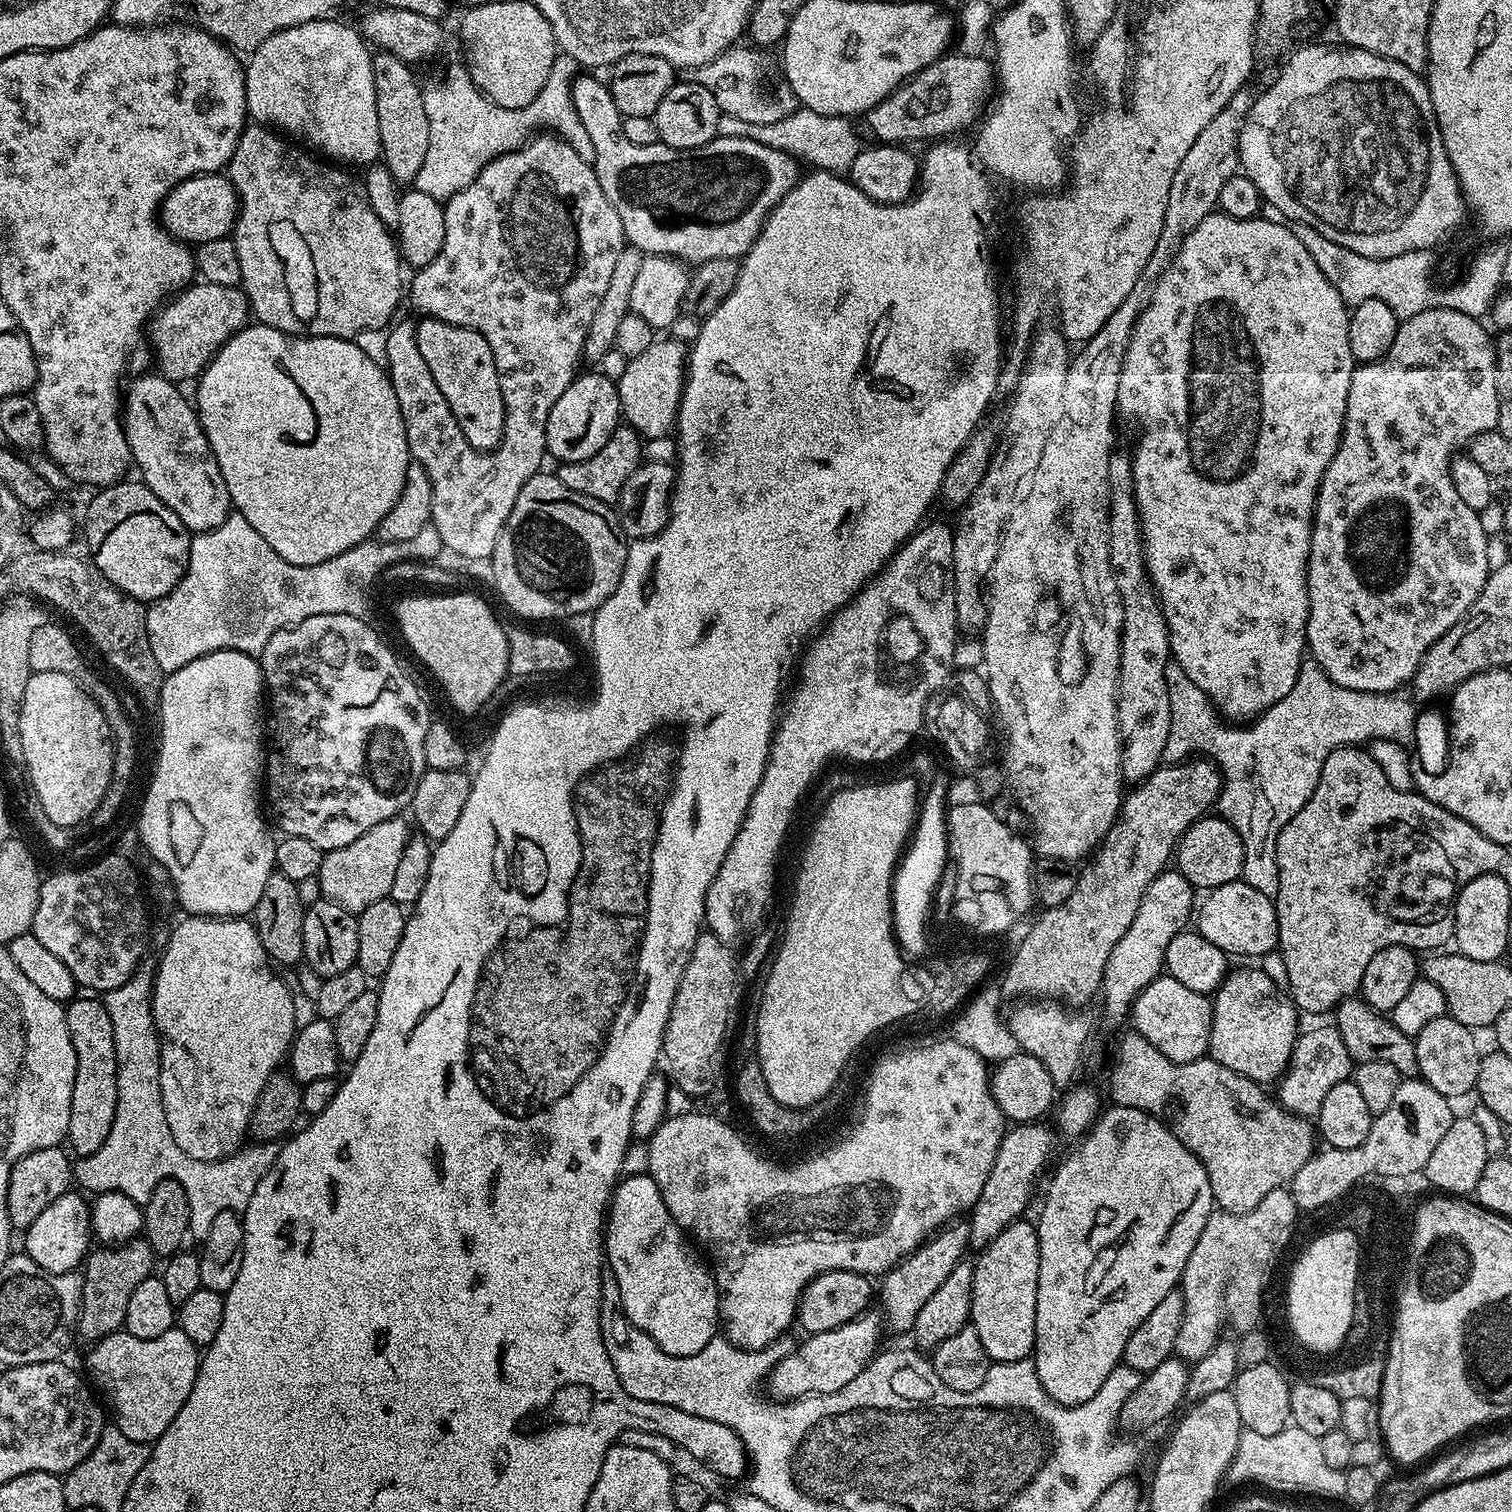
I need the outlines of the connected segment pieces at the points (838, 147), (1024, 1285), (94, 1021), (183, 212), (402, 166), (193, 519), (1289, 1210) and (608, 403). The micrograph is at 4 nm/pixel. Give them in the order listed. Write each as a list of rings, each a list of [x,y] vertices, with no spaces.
[[[803,106],[789,111],[778,122],[759,124],[758,122],[742,122],[742,118],[734,118],[734,114],[722,114],[718,118],[717,136],[726,138],[750,138],[754,142],[762,142],[762,146],[770,146],[774,150],[782,150],[790,154],[796,161],[803,162],[816,170],[835,172],[837,174],[851,173],[854,158],[858,158],[862,141],[856,133],[851,119],[843,116],[827,116],[814,114],[814,110]]]
[[[1028,1218],[1015,1220],[1010,1226],[1006,1226],[1002,1230],[1002,1234],[998,1234],[998,1238],[991,1240],[987,1246],[979,1249],[977,1260],[974,1260],[974,1286],[972,1287],[972,1315],[970,1317],[970,1326],[974,1330],[978,1330],[978,1339],[982,1342],[989,1360],[1001,1364],[1002,1362],[1018,1362],[1019,1360],[1027,1360],[1033,1355],[1036,1346],[1036,1303],[1038,1302],[1038,1266],[1040,1265],[1040,1243],[1038,1242],[1038,1234],[1036,1233],[1036,1224],[1028,1221]]]
[[[92,994],[82,996],[73,999],[64,1009],[66,1026],[70,1030],[76,1055],[74,1094],[70,1094],[70,1126],[66,1144],[73,1153],[76,1151],[77,1157],[92,1156],[94,1150],[106,1142],[106,1134],[110,1134],[110,1126],[114,1122],[118,1096],[114,1026],[110,1026],[110,1014],[106,1014],[103,999]]]
[[[209,174],[207,176],[192,176],[183,180],[177,188],[171,188],[168,196],[160,205],[158,219],[171,236],[183,240],[189,246],[199,246],[206,242],[214,242],[214,238],[228,236],[235,229],[236,217],[240,215],[240,196],[232,181],[224,174]]]
[[[379,51],[373,55],[372,60],[381,159],[397,185],[408,186],[415,181],[429,149],[429,119],[426,117],[423,89],[411,65],[396,55]]]
[[[137,375],[122,396],[122,419],[131,459],[135,467],[137,464],[144,471],[142,483],[182,518],[189,533],[214,530],[233,511],[226,478],[218,470],[218,462],[189,397],[187,400],[166,377],[148,375]]]
[[[1287,1187],[1275,1188],[1246,1214],[1239,1216],[1233,1212],[1213,1211],[1211,1218],[1202,1226],[1202,1234],[1194,1245],[1194,1251],[1186,1261],[1186,1270],[1180,1275],[1178,1291],[1184,1299],[1184,1317],[1178,1330],[1175,1355],[1185,1362],[1195,1362],[1206,1358],[1210,1350],[1222,1338],[1220,1332],[1227,1322],[1237,1334],[1251,1332],[1257,1327],[1264,1312],[1264,1287],[1272,1276],[1272,1267],[1280,1256],[1280,1251],[1288,1244],[1292,1231],[1296,1228],[1298,1209],[1291,1191]]]
[[[592,372],[589,376],[577,375],[572,385],[554,402],[546,422],[547,455],[556,462],[569,464],[589,460],[595,452],[602,450],[610,434],[621,423],[620,390],[615,379],[599,376]]]

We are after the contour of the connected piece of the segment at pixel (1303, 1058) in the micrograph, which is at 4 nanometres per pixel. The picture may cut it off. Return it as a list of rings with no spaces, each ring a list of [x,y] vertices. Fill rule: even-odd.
[[[1328,1026],[1328,1028],[1312,1028],[1309,1032],[1301,1031],[1296,1037],[1296,1045],[1288,1068],[1278,1081],[1278,1089],[1280,1088],[1278,1103],[1287,1112],[1293,1112],[1295,1116],[1315,1118],[1318,1110],[1322,1110],[1322,1101],[1326,1098],[1326,1093],[1338,1082],[1349,1079],[1353,1072],[1352,1059],[1336,1027]]]

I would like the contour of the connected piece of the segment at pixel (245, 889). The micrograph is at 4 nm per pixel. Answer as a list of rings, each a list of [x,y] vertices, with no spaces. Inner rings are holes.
[[[222,650],[222,651],[221,651],[221,652],[211,652],[211,653],[210,653],[210,654],[206,654],[206,655],[205,655],[205,656],[203,656],[203,657],[202,657],[202,658],[198,658],[198,659],[197,659],[197,660],[195,660],[195,661],[194,661],[194,662],[190,662],[190,663],[189,663],[189,664],[187,664],[187,665],[186,665],[186,666],[182,666],[182,670],[174,670],[174,671],[173,671],[173,672],[169,672],[169,673],[167,673],[167,675],[165,675],[165,678],[164,678],[164,684],[163,684],[163,686],[162,686],[162,687],[161,687],[161,688],[160,688],[160,702],[159,702],[159,705],[158,705],[158,713],[159,713],[159,712],[160,712],[160,744],[158,744],[158,750],[159,750],[159,751],[160,751],[160,753],[161,753],[161,754],[163,754],[163,756],[164,756],[164,760],[161,760],[161,762],[160,762],[160,765],[158,765],[158,766],[157,766],[157,768],[156,768],[156,770],[157,770],[157,772],[158,772],[158,774],[157,774],[157,776],[156,776],[156,784],[154,784],[154,785],[152,785],[152,786],[147,786],[147,791],[148,791],[148,793],[149,793],[149,794],[150,794],[150,798],[149,798],[149,799],[147,799],[147,800],[145,800],[145,802],[147,802],[147,804],[148,804],[148,809],[147,809],[147,810],[145,810],[145,811],[144,811],[144,813],[142,813],[142,836],[141,836],[141,838],[140,838],[140,840],[141,840],[141,841],[142,841],[142,845],[144,845],[144,848],[145,848],[145,850],[146,850],[146,851],[148,851],[148,852],[149,852],[149,854],[150,854],[150,855],[152,855],[152,857],[151,857],[151,859],[152,859],[152,860],[153,860],[153,861],[155,861],[155,863],[158,863],[158,864],[160,864],[160,865],[161,865],[161,866],[163,866],[163,867],[164,867],[164,869],[165,869],[165,870],[166,870],[166,874],[167,874],[167,875],[168,875],[168,876],[169,876],[169,877],[170,877],[170,878],[171,878],[171,880],[172,880],[172,885],[173,885],[173,886],[174,886],[174,890],[175,890],[175,891],[176,891],[176,904],[177,904],[177,905],[179,905],[179,907],[181,907],[181,906],[182,906],[182,907],[184,907],[184,908],[185,908],[185,910],[186,910],[186,911],[185,911],[185,913],[188,913],[188,914],[191,914],[191,915],[194,915],[194,916],[206,916],[206,917],[209,917],[209,918],[244,918],[244,917],[247,917],[247,916],[248,916],[248,915],[249,915],[249,914],[252,914],[252,913],[255,913],[255,911],[256,911],[256,907],[257,907],[257,906],[258,906],[258,898],[262,898],[262,890],[263,890],[263,889],[264,889],[264,888],[265,888],[265,886],[266,886],[266,878],[270,878],[270,874],[271,874],[271,873],[272,873],[272,872],[273,872],[273,871],[274,871],[274,869],[275,869],[275,868],[276,868],[276,860],[275,860],[275,852],[276,852],[276,846],[277,846],[277,841],[276,841],[276,840],[275,840],[275,839],[273,839],[273,840],[272,840],[272,832],[273,832],[273,829],[272,829],[272,828],[271,828],[271,827],[270,827],[270,824],[269,824],[269,828],[270,828],[270,829],[268,829],[268,824],[267,824],[267,822],[266,822],[266,821],[264,821],[264,816],[263,816],[263,814],[262,814],[262,813],[260,813],[260,804],[261,804],[261,808],[262,808],[262,785],[263,785],[263,784],[264,784],[264,783],[265,783],[265,780],[266,780],[266,689],[265,689],[265,686],[264,686],[264,671],[263,671],[263,670],[262,670],[262,669],[260,669],[260,662],[259,662],[259,659],[257,659],[257,657],[254,657],[254,656],[248,656],[248,655],[247,655],[247,654],[246,654],[246,653],[245,653],[245,652],[235,652],[235,651],[234,651],[234,650]]]

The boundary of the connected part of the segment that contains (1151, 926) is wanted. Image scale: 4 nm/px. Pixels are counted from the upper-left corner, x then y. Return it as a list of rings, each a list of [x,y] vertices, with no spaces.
[[[1175,870],[1159,872],[1148,883],[1146,894],[1142,894],[1142,906],[1138,906],[1138,914],[1134,914],[1134,922],[1130,922],[1130,930],[1126,930],[1126,934],[1122,934],[1122,938],[1118,938],[1118,946],[1114,946],[1114,950],[1110,950],[1110,958],[1106,962],[1102,985],[1102,1000],[1104,996],[1106,1015],[1127,1017],[1131,1013],[1132,1003],[1136,1001],[1138,994],[1142,990],[1146,990],[1146,986],[1150,986],[1150,982],[1154,982],[1165,971],[1164,959],[1170,942],[1179,932],[1185,931],[1193,919],[1194,900],[1192,904],[1192,895],[1194,895],[1192,884],[1186,882],[1184,875]]]

